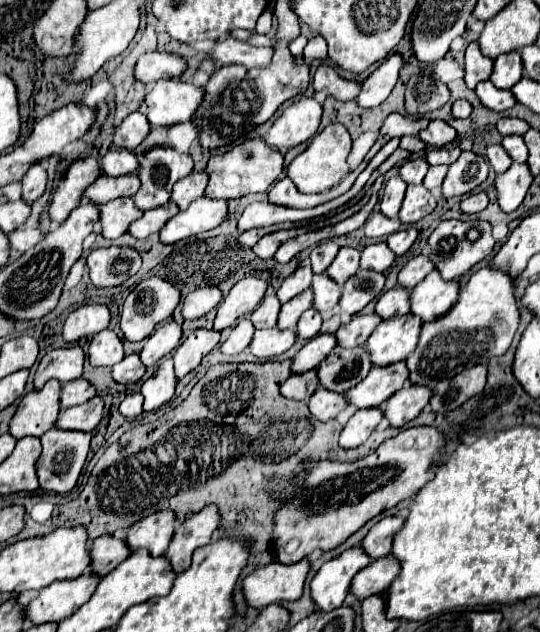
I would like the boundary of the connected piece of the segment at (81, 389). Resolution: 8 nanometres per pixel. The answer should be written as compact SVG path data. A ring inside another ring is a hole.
M84 377L68 381L66 385L62 385L62 397L60 397L60 405L62 409L74 407L74 405L82 405L88 399L92 399L96 395L96 389L90 381L86 381Z

